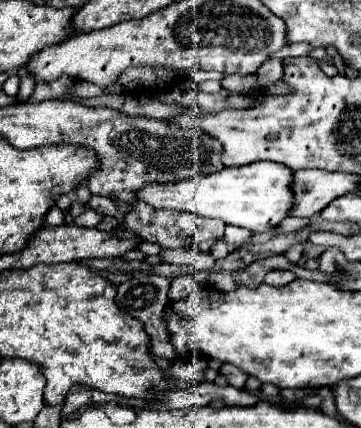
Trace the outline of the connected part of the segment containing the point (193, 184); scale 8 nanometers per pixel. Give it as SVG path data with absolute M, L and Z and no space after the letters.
M253 162L247 166L223 168L199 178L187 178L183 182L151 182L137 190L135 198L139 202L147 202L155 210L187 210L199 216L219 218L225 224L241 226L251 232L265 232L281 224L291 208L291 174L293 170L287 170L287 166L279 166L277 162Z

